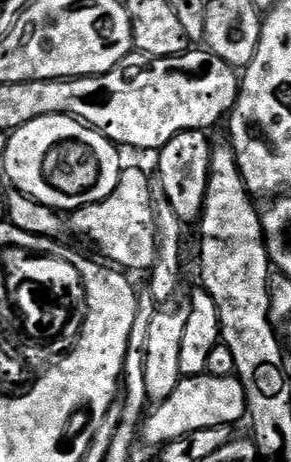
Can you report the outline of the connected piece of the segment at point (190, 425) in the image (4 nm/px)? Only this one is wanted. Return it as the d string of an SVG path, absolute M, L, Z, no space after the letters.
M187 375L172 389L172 393L164 400L155 402L152 410L143 418L140 424L140 435L150 443L165 445L171 439L179 439L188 433L196 433L205 427L222 427L234 425L238 418L246 415L246 394L244 385L234 375Z

